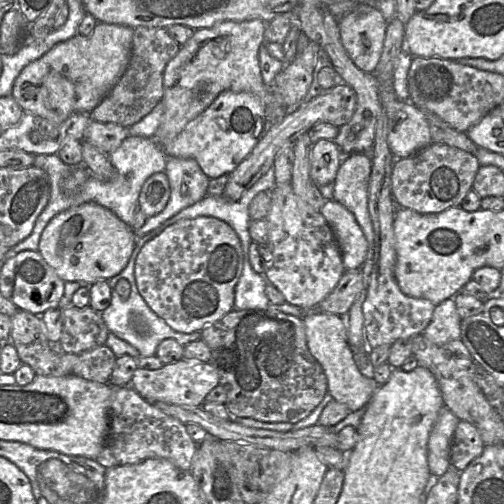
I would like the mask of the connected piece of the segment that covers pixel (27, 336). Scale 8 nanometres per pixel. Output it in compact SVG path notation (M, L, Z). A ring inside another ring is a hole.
M18 309L16 314L11 317L11 333L10 341L14 345L22 363L29 365L36 375L41 376L64 376L74 375L84 378L89 381L109 384L111 373L114 369L114 365L117 357L113 351L105 344L98 346L91 350L83 351L81 353L55 353L49 345L49 339L46 335L46 331L42 324L41 318L38 315L32 314L28 311Z

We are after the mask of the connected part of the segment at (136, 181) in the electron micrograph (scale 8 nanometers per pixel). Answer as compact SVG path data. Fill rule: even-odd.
M129 136L122 144L109 155L110 161L115 168L115 177L110 181L102 181L95 176L91 176L83 186L83 189L75 196L66 196L61 191L61 182L75 167L64 163L58 155L35 155L33 166L47 172L50 179L50 198L47 206L38 216L31 234L10 249L10 255L15 255L21 251L37 251L41 234L47 224L57 214L71 207L78 206L86 202L95 202L111 210L116 216L127 225L133 225L134 215L138 207L138 198L144 182L153 174L164 172L168 156L154 138L141 136Z

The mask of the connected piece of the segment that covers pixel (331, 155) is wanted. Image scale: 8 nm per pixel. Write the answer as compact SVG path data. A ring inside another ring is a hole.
M334 140L317 141L310 152L310 177L317 186L332 184L343 160Z

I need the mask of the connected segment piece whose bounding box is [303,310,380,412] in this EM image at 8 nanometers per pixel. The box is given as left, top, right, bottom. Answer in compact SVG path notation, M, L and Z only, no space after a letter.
M304 311L307 346L311 355L321 365L327 378L327 391L333 399L345 404L351 412L366 406L373 393L380 386L373 378L363 376L347 342L345 316L316 311Z

